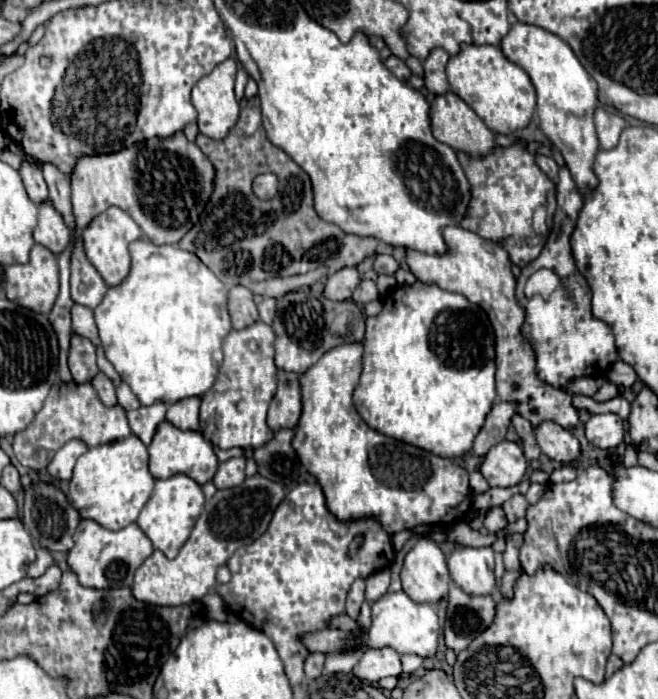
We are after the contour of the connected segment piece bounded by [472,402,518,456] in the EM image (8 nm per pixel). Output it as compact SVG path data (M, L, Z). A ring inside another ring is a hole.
M496 402L492 406L492 412L488 414L486 424L482 426L480 434L474 440L474 448L472 448L474 456L486 456L486 452L492 446L496 446L498 442L504 440L506 430L510 426L510 418L516 412L516 406L518 404L514 404L514 402Z

